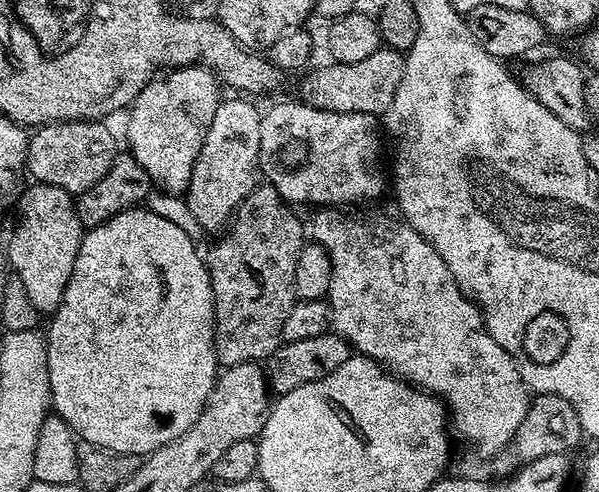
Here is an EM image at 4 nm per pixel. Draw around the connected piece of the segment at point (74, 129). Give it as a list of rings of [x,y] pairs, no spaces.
[[[100,119],[58,121],[41,125],[28,139],[27,172],[33,182],[44,182],[61,188],[71,195],[84,193],[116,162],[116,137]]]

